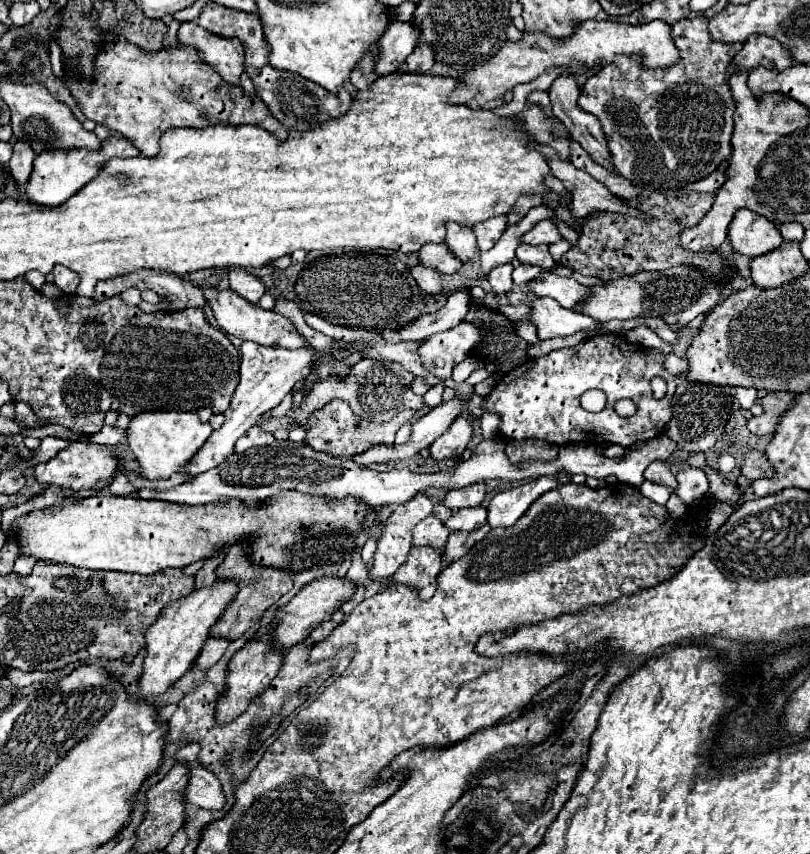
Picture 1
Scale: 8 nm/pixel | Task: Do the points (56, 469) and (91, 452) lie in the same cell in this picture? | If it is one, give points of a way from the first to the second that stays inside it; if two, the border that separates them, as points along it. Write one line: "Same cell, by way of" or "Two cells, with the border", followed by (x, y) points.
Same cell, by way of (75, 464)

